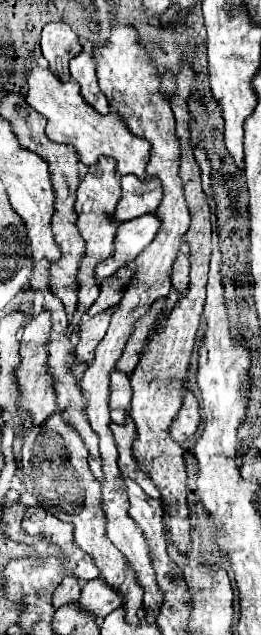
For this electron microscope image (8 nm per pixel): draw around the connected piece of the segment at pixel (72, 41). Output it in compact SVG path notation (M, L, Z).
M63 21L49 23L41 33L41 51L47 59L51 71L67 81L69 79L69 61L81 51L81 43L77 33Z

